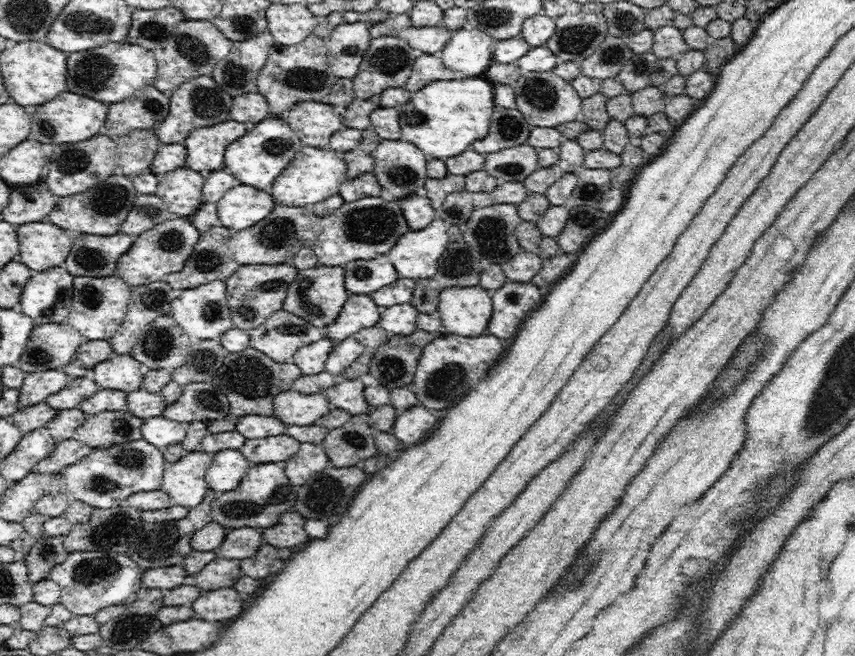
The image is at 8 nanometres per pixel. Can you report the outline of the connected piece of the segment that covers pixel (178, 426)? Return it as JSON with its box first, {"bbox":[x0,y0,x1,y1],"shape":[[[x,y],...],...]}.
{"bbox":[141,415,189,452],"shape":[[[160,415],[145,419],[141,426],[141,433],[144,439],[163,452],[170,444],[182,442],[188,427],[189,423],[168,420]]]}

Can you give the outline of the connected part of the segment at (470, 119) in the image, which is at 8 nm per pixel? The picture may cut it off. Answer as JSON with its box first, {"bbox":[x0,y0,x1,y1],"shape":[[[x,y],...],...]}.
{"bbox":[398,78,494,160],"shape":[[[482,78],[433,80],[414,92],[408,103],[398,108],[401,139],[413,142],[428,158],[447,160],[463,153],[474,140],[488,134],[494,108],[494,88]]]}

